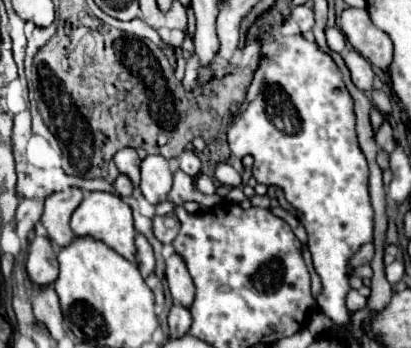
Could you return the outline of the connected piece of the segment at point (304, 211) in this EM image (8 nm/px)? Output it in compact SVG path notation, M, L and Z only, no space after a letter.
M265 33L259 41L259 67L245 103L229 125L227 143L237 159L253 155L257 183L279 187L285 199L301 211L299 223L309 233L313 265L323 281L317 305L337 325L345 325L349 321L345 297L351 291L349 259L363 243L373 241L369 167L357 143L353 99L345 89L339 67L315 41L281 33L273 37Z

